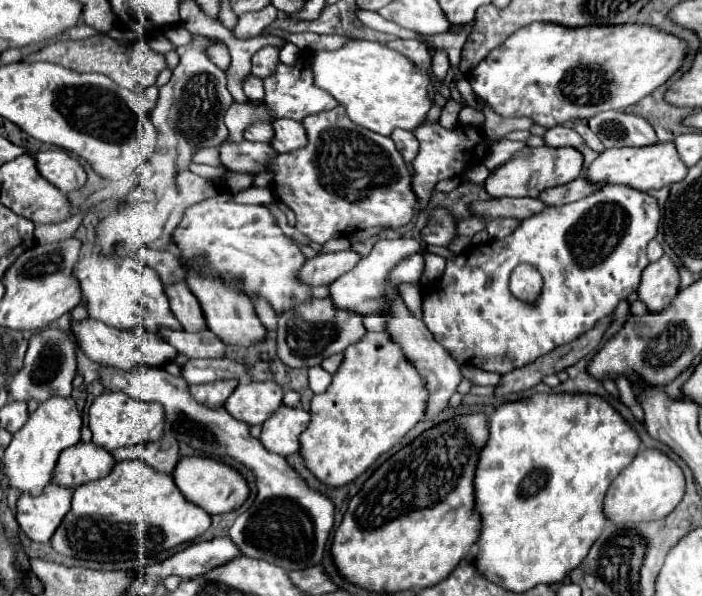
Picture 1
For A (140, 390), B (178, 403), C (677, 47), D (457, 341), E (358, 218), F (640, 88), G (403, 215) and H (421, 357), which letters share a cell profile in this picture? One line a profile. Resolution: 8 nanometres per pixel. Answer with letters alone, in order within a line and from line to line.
A B
C F
D
E G
H

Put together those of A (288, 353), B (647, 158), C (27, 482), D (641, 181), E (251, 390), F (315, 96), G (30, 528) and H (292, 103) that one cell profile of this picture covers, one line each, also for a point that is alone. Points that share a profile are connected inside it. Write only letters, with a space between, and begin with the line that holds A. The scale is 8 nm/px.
A
B D
C
E
F H
G

